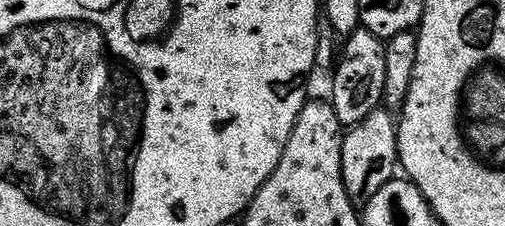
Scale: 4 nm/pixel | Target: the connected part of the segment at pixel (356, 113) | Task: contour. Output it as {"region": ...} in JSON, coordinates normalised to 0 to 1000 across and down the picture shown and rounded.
{"region":[[[705,119],[679,164],[681,199],[673,212],[673,270],[657,319],[657,425],[653,456],[661,504],[669,504],[669,540],[677,558],[695,558],[717,540],[725,504],[754,473],[760,438],[760,367],[764,363],[762,181],[750,177],[733,133]]]}

